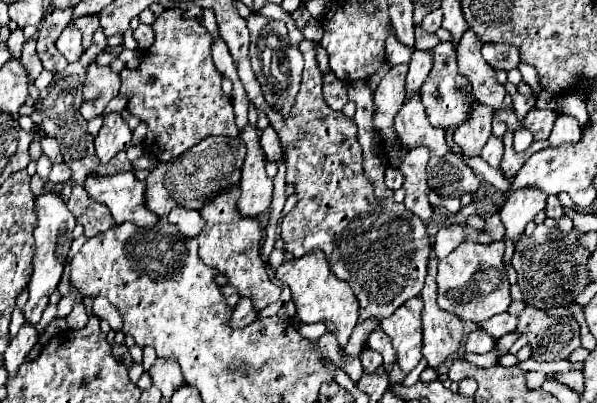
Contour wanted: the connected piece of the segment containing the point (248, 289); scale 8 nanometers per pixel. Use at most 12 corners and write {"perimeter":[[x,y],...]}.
{"perimeter":[[233,184],[200,209],[199,256],[257,310],[279,300]]}

